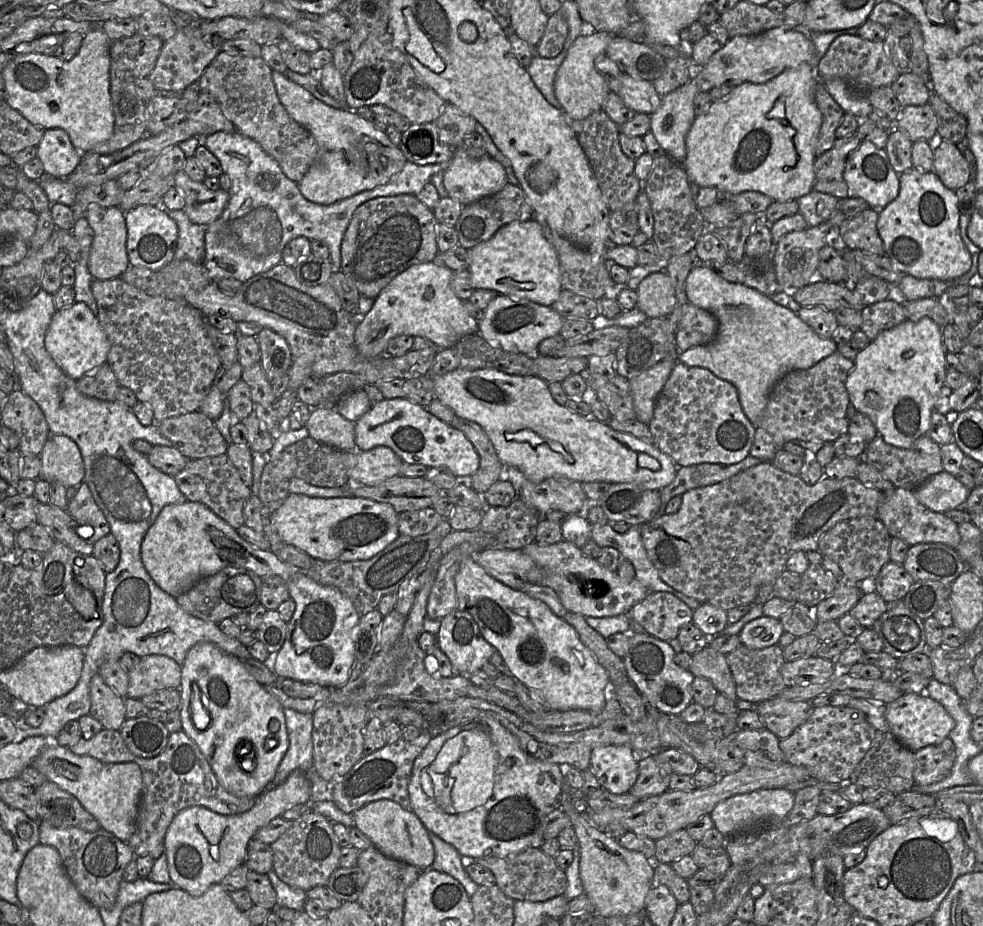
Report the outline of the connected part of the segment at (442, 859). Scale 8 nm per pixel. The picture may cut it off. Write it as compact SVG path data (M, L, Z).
M428 831L428 836L435 853L431 869L445 873L456 879L464 887L468 897L471 899L479 885L471 880L465 871L465 867L475 863L475 860L473 858L462 857L451 844L446 843L434 833Z

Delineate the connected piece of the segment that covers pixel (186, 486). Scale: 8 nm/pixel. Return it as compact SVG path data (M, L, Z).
M226 454L190 459L185 468L175 475L175 481L187 500L206 505L235 530L244 525L244 506L252 495L236 467Z

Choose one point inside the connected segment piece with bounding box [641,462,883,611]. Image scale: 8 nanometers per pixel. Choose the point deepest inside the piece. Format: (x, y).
(726, 540)

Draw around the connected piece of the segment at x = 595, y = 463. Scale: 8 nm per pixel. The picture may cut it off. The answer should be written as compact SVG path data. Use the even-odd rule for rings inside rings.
M457 368L451 372L444 375L433 377L433 385L435 390L435 397L439 399L445 406L449 407L453 413L462 419L470 420L477 423L487 434L490 441L492 442L494 449L505 467L514 467L519 470L522 475L529 481L534 483L542 482L543 480L560 476L565 477L570 480L578 481L581 483L587 482L607 482L607 483L634 483L645 489L649 490L660 490L667 485L669 485L675 478L678 467L672 458L660 451L660 449L655 444L648 444L641 439L638 439L630 434L619 432L611 428L606 423L600 422L594 419L593 415L591 417L581 416L571 410L566 406L559 405L551 396L548 388L548 382L543 380L538 376L519 376L519 375L509 375L495 369L479 369L479 370L466 370L462 368ZM645 453L649 456L655 458L660 463L660 469L658 471L652 471L648 468L643 468L638 464L638 457L640 454Z

